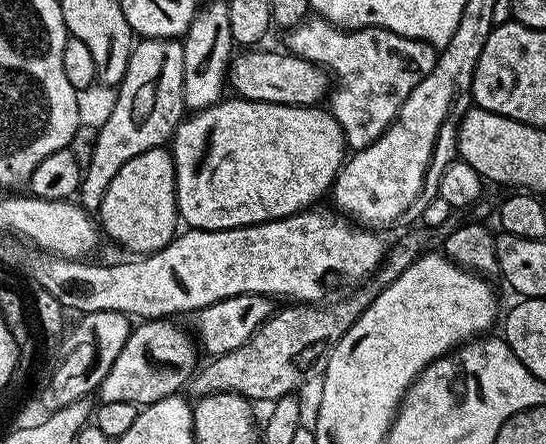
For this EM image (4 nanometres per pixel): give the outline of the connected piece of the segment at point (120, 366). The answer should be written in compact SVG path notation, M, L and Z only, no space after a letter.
M170 319L144 320L136 323L132 327L125 346L121 346L121 354L117 354L117 362L113 362L113 366L109 366L109 374L105 374L105 378L99 383L98 399L102 402L129 402L146 406L166 396L176 395L180 391L179 387L183 383L184 387L196 371L195 352L197 353L196 341L192 337L190 340L186 330L178 328Z

